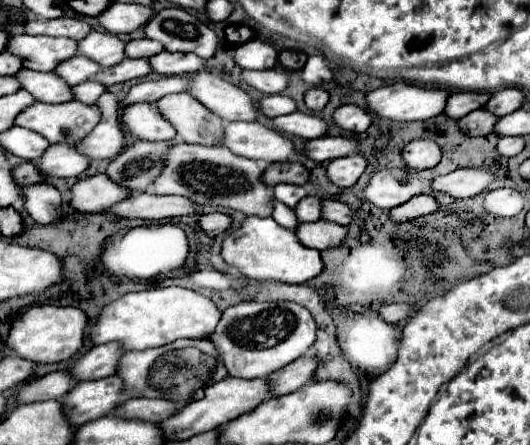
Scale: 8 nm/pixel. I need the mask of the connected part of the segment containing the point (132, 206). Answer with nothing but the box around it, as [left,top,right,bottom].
[110,192,196,220]

